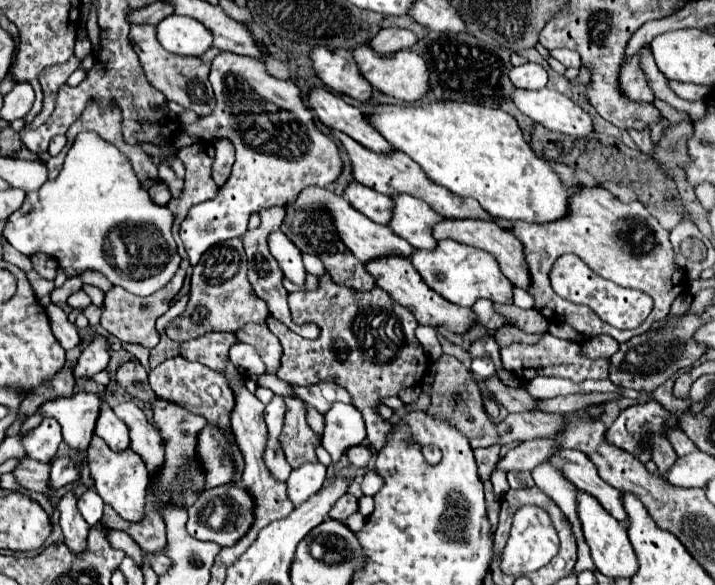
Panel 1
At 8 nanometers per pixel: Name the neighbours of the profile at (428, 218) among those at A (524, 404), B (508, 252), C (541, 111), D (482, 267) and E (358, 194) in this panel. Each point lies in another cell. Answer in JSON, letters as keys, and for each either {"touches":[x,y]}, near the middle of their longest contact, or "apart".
{"A":"apart","B":{"touches":[432,230]},"C":"apart","D":{"touches":[427,249]},"E":{"touches":[392,210]}}

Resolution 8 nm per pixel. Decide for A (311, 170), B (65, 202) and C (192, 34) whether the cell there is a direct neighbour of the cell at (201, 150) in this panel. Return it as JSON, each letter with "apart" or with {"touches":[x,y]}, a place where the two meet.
{"A":{"touches":[186,216]},"B":{"touches":[171,231]},"C":"apart"}

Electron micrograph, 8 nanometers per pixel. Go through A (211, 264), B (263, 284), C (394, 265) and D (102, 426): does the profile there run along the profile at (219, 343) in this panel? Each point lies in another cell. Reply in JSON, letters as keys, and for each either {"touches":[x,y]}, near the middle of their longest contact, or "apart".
{"A":{"touches":[207,333]},"B":"apart","C":"apart","D":"apart"}

